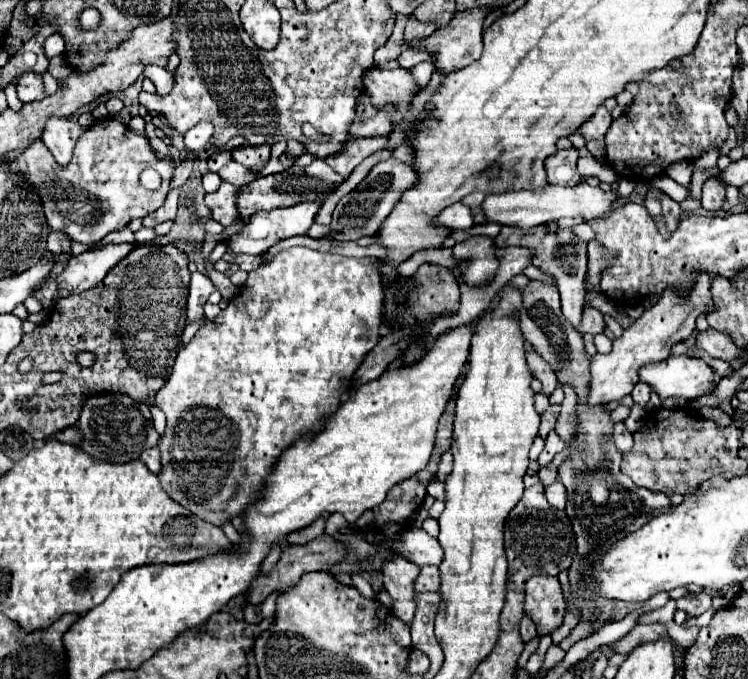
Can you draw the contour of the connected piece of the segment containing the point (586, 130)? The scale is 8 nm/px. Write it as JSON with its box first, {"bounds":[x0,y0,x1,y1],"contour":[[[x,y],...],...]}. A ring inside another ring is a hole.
{"bounds":[580,106,612,140],"contour":[[[600,106],[598,112],[580,128],[580,134],[584,136],[584,140],[598,140],[606,136],[610,124],[612,124],[610,112],[604,106]]]}

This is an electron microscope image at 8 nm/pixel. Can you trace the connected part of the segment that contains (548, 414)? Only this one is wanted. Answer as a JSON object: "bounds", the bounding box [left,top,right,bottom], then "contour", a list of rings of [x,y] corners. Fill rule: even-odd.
{"bounds":[540,404,560,438],"contour":[[[554,404],[554,406],[550,406],[544,414],[542,414],[542,424],[540,424],[540,438],[546,438],[552,430],[554,430],[554,426],[556,426],[556,418],[560,416],[560,406],[558,404]]]}

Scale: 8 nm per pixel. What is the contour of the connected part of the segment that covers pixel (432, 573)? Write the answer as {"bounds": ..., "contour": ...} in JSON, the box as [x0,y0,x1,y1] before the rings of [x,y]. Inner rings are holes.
{"bounds":[416,566,440,592],"contour":[[[424,566],[416,580],[416,592],[438,592],[440,572],[436,566]]]}

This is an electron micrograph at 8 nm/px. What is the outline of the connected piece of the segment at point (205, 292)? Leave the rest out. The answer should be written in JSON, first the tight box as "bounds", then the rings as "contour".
{"bounds":[186,272,214,322],"contour":[[[194,272],[192,282],[190,282],[190,296],[188,296],[188,306],[186,306],[186,318],[188,322],[196,322],[204,318],[204,304],[208,296],[214,292],[214,284],[206,274]]]}

